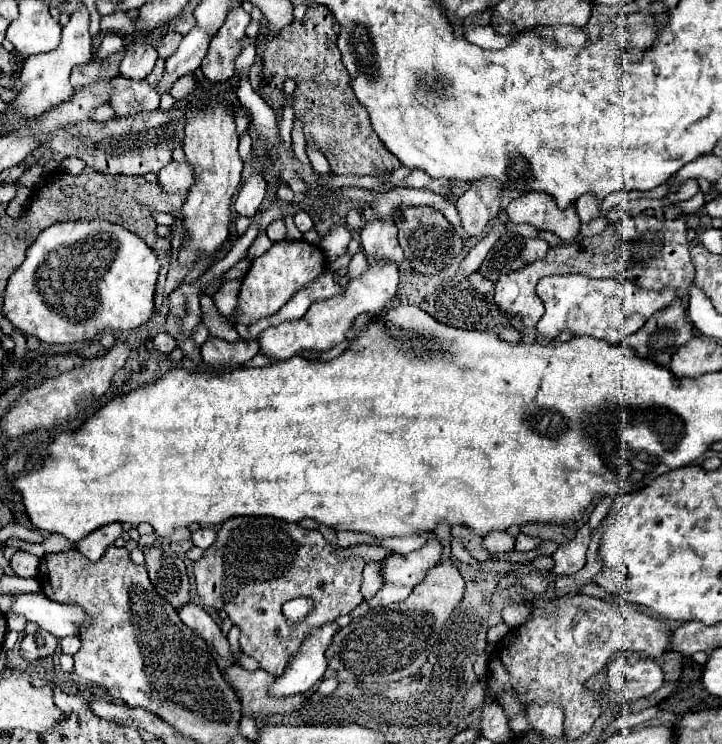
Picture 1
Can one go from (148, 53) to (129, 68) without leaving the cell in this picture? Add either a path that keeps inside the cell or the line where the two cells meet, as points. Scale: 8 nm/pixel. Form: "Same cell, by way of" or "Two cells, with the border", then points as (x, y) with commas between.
Same cell, by way of (135, 69)

